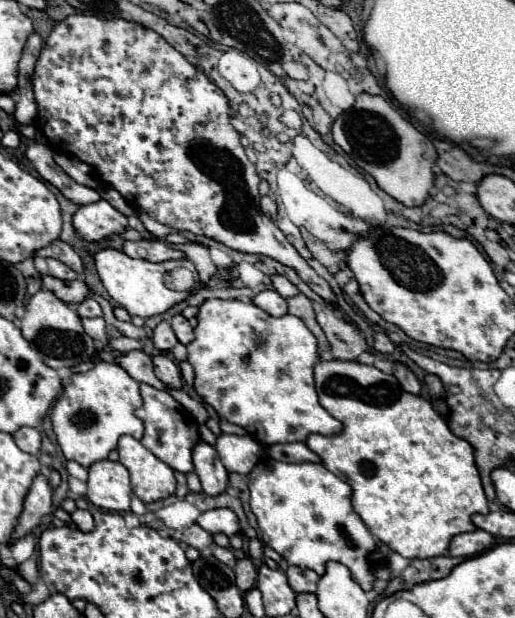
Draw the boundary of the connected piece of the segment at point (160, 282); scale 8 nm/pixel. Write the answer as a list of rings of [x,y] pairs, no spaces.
[[[103,248],[95,254],[95,268],[99,272],[99,278],[105,286],[105,290],[109,292],[109,296],[119,304],[123,306],[131,316],[155,316],[155,314],[161,314],[165,310],[169,310],[171,306],[183,302],[191,290],[175,290],[169,286],[167,282],[167,276],[171,270],[175,268],[187,268],[191,274],[193,274],[193,280],[197,282],[197,270],[195,266],[189,262],[189,260],[167,260],[167,262],[147,262],[147,260],[141,260],[141,258],[131,258],[127,256],[123,250],[115,250],[115,248]]]

